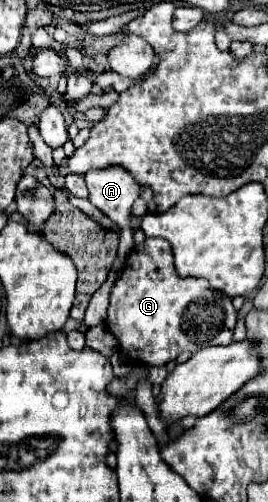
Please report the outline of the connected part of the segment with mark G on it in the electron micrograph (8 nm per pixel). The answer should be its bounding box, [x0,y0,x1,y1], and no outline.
[107,237,237,367]

